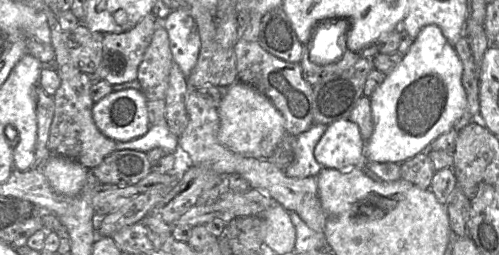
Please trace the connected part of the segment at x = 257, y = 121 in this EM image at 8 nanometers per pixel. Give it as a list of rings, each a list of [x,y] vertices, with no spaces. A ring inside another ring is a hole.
[[[236,81],[228,87],[218,107],[218,140],[229,150],[243,156],[268,159],[286,133],[281,113],[256,88]]]

